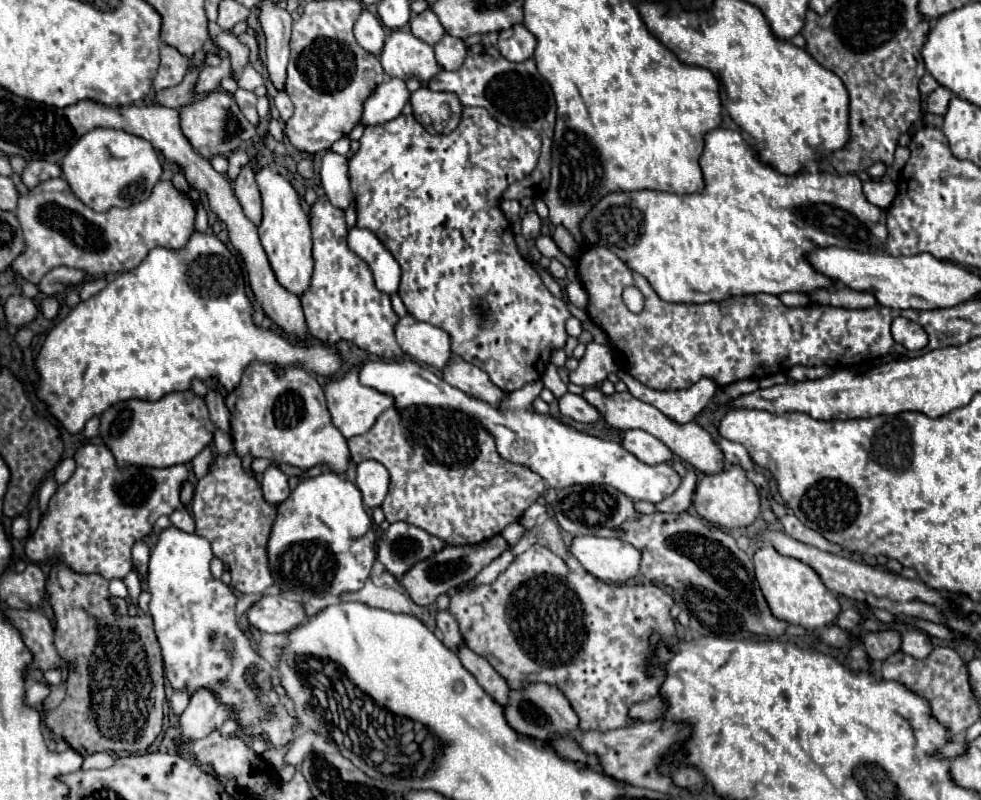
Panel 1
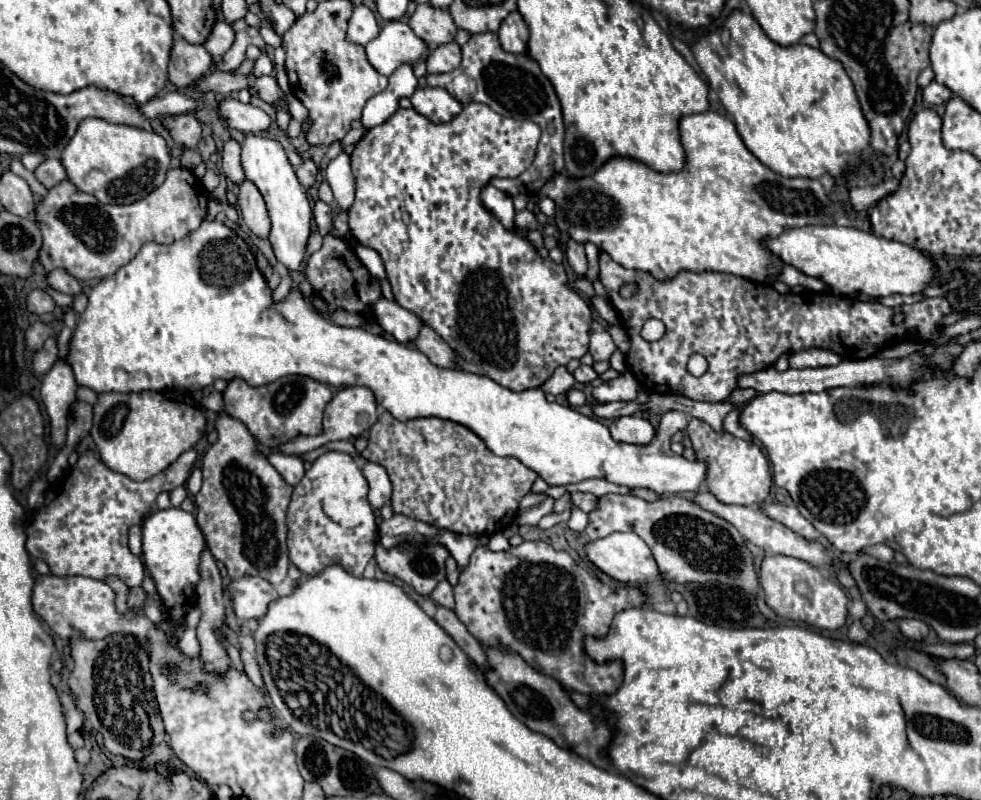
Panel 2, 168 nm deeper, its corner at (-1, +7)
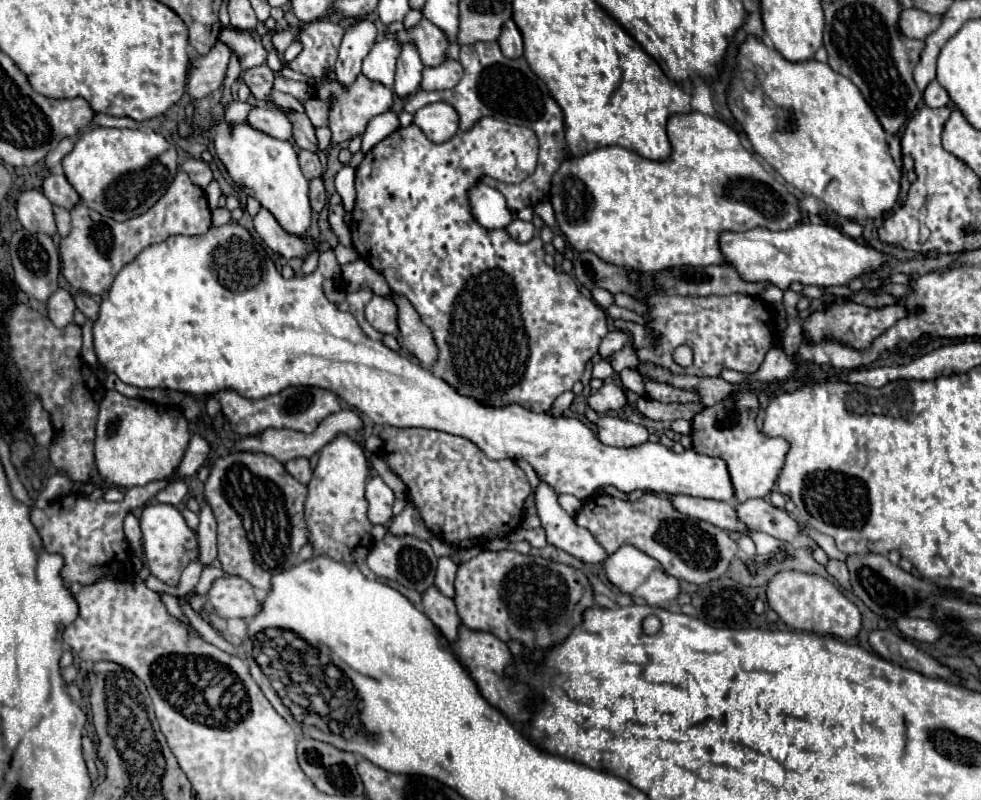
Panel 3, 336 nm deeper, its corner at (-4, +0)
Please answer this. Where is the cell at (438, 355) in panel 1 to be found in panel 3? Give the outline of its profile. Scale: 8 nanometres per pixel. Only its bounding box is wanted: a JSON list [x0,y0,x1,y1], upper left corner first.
[366,295,400,333]

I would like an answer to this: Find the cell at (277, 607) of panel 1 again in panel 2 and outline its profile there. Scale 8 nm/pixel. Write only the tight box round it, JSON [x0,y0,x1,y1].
[227,576,279,620]

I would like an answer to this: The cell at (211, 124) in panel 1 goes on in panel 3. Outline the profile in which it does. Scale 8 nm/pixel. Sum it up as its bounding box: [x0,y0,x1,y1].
[246,105,292,139]

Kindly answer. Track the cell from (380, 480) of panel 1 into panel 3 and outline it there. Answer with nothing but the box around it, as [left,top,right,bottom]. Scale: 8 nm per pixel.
[366,475,394,525]

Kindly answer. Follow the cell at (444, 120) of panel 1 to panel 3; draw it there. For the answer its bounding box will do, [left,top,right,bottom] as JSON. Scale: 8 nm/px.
[414,101,458,143]

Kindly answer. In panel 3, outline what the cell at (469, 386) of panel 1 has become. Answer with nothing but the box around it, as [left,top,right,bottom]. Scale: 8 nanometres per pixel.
[390,297,438,367]

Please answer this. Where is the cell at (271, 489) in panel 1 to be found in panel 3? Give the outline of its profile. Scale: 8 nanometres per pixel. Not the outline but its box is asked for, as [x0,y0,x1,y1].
[286,459,312,483]

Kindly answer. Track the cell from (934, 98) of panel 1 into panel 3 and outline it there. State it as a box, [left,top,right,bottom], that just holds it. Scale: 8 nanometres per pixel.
[924,81,950,107]

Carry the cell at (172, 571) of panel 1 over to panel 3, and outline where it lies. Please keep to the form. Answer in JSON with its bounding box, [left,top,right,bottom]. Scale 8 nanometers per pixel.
[140,505,198,587]

